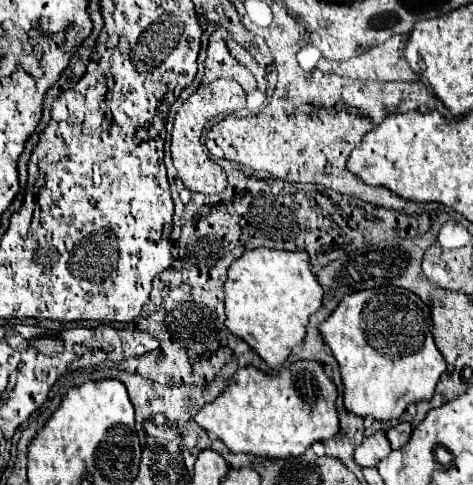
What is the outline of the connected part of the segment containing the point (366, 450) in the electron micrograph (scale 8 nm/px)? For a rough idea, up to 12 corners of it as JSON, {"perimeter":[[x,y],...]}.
{"perimeter":[[384,431],[362,441],[354,451],[360,467],[376,467],[390,445]]}

